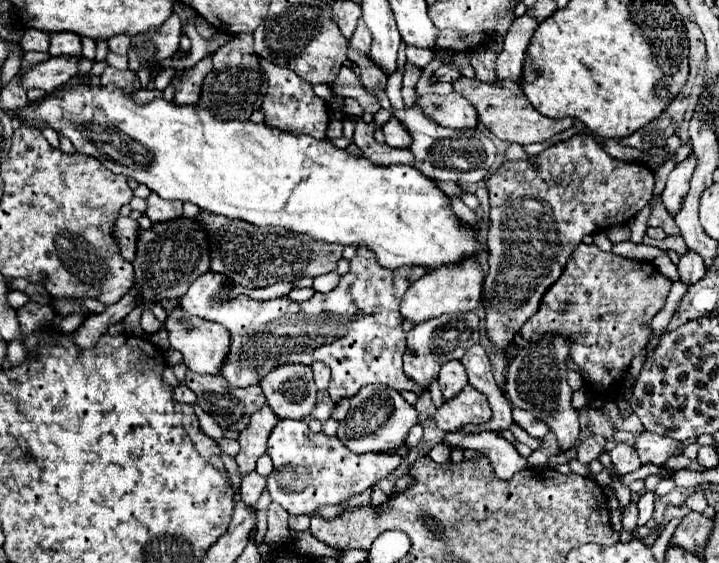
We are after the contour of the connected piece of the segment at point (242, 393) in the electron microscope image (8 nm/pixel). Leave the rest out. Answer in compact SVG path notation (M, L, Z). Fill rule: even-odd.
M187 370L185 376L185 384L195 392L197 402L201 404L201 408L211 414L215 418L215 422L223 428L223 430L237 430L241 432L247 424L253 412L257 412L263 404L265 404L265 394L261 392L261 386L247 386L247 388L233 388L229 386L221 376L209 376L209 374L195 374L191 370Z

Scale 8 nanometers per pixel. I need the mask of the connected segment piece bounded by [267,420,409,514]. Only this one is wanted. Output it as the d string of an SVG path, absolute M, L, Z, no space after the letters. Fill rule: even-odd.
M279 420L269 436L267 454L273 460L273 472L267 476L267 490L273 502L281 504L289 514L311 514L327 504L343 504L377 484L403 462L409 446L403 444L393 452L355 454L337 436L313 434L299 420Z

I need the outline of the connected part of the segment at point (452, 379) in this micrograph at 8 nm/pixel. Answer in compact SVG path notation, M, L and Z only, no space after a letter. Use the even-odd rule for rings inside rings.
M449 360L441 372L439 372L439 386L443 392L443 400L453 398L457 392L463 390L463 386L467 384L467 372L461 364L461 360Z

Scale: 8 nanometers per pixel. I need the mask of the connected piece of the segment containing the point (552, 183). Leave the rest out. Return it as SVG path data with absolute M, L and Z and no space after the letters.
M573 136L567 142L549 146L537 156L519 162L505 162L487 180L491 198L491 226L487 236L489 274L483 286L483 302L487 312L487 330L497 350L505 350L513 334L533 316L545 290L561 276L567 258L585 234L595 234L617 224L627 224L653 194L653 170L647 164L623 162L609 156L601 144L589 136Z

